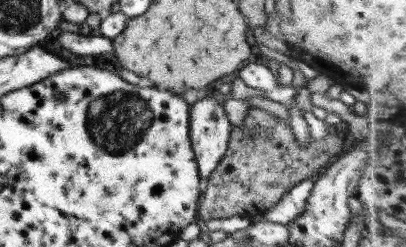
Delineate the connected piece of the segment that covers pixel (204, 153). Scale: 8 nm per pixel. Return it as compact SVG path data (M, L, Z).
M204 96L189 105L188 135L202 183L224 155L232 129L218 102Z

